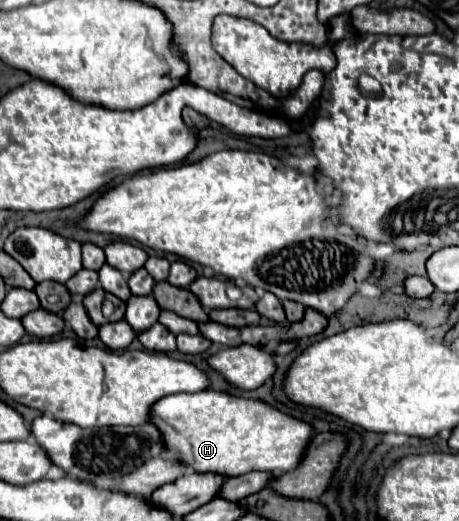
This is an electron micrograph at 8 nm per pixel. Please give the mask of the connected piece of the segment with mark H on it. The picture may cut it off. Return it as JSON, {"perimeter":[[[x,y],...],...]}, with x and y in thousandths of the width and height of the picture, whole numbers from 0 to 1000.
{"perimeter":[[[471,750],[362,758],[344,766],[344,774],[336,774],[327,789],[327,808],[340,812],[344,827],[353,827],[353,843],[362,843],[362,866],[379,866],[392,889],[427,908],[471,908],[488,916],[519,916],[545,904],[632,904],[658,885],[658,866],[680,839],[680,820],[671,812],[636,804],[575,770],[510,762]]]}

